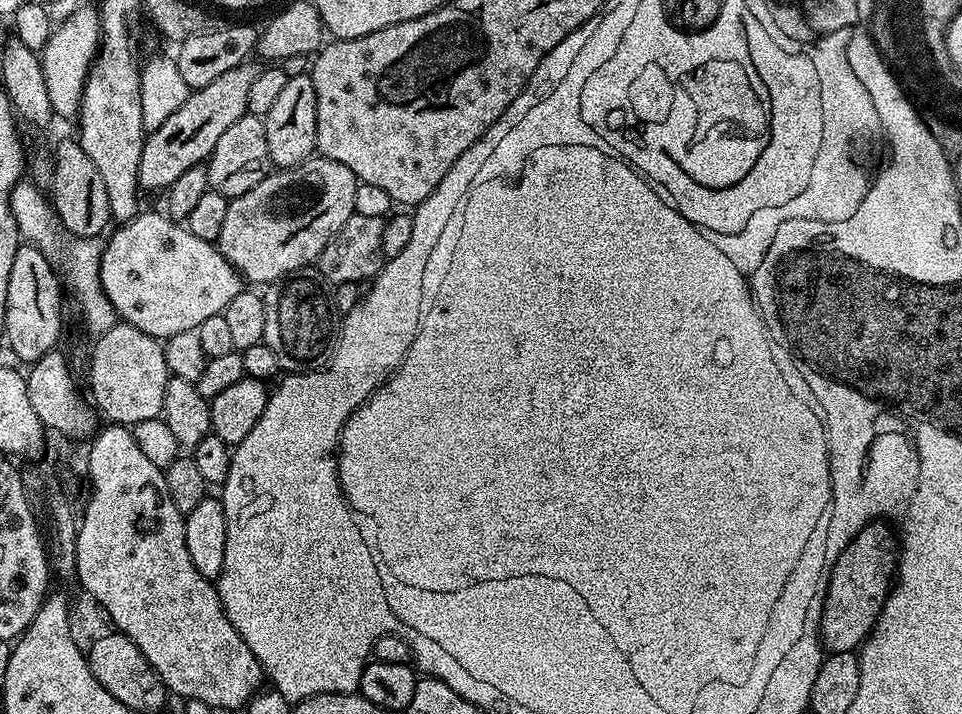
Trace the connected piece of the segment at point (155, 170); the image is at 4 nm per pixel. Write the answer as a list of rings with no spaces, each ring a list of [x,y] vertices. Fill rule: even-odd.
[[[245,62],[234,66],[234,70],[226,70],[226,74],[214,78],[210,86],[202,86],[189,91],[186,102],[170,114],[170,118],[160,120],[157,128],[147,133],[142,150],[142,162],[138,162],[138,182],[145,193],[166,190],[179,176],[194,166],[204,164],[212,155],[214,146],[218,146],[218,138],[222,138],[229,126],[234,126],[238,118],[248,111],[250,86],[254,78],[258,78],[260,68]]]

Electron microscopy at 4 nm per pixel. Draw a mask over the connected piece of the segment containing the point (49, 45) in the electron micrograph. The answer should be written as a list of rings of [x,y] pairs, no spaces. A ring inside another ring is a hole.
[[[95,7],[79,8],[53,27],[49,40],[39,53],[42,78],[46,80],[46,94],[50,94],[50,106],[57,117],[75,117],[80,110],[80,99],[84,93],[84,81],[88,69],[100,47],[102,16]]]

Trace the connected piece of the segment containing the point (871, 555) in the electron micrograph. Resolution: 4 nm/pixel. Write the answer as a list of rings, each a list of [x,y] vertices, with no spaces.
[[[870,522],[853,540],[847,541],[835,557],[836,564],[828,579],[828,589],[820,619],[820,642],[823,651],[828,654],[859,649],[860,645],[872,635],[872,629],[876,627],[876,620],[884,609],[884,603],[894,583],[898,563],[898,540],[887,523]]]

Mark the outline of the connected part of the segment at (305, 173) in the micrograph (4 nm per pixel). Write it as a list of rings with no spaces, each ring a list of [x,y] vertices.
[[[323,158],[304,160],[297,168],[269,172],[262,182],[258,182],[258,186],[254,186],[254,190],[246,190],[246,194],[229,199],[218,241],[220,253],[252,286],[267,286],[274,280],[281,280],[283,276],[291,276],[293,272],[315,265],[322,250],[354,215],[354,190],[357,183],[356,175],[342,166],[342,162]]]

